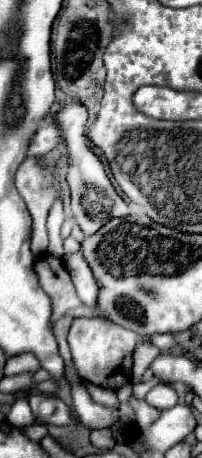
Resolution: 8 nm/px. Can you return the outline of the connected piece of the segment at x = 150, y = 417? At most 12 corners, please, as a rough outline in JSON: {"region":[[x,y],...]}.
{"region":[[130,396],[128,402],[136,412],[140,428],[148,428],[154,422],[158,408]]}

